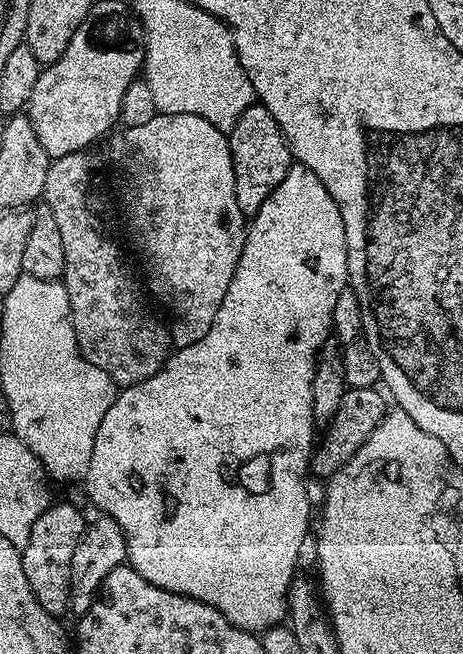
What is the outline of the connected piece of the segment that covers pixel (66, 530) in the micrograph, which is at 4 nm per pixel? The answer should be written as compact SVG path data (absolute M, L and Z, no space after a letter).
M53 502L48 505L48 509L42 514L42 518L38 518L38 522L34 522L34 526L30 530L30 542L26 542L26 546L21 551L22 570L26 570L26 582L30 582L30 590L34 590L34 598L38 598L38 602L42 606L42 610L46 610L57 618L63 617L63 612L67 613L70 608L72 591L70 590L70 562L74 558L74 550L78 546L80 537L83 536L86 527L86 519L72 504L59 504Z

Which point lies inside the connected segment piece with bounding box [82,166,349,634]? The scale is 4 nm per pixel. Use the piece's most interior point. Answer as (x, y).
(202, 465)

